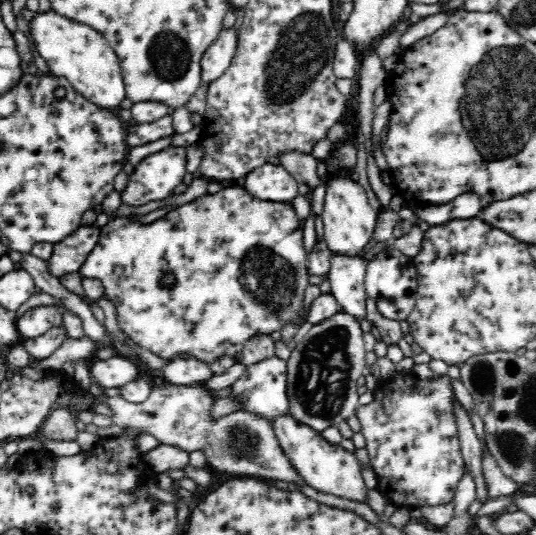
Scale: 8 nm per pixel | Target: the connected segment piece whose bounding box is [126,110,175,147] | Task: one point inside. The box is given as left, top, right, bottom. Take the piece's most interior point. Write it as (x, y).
(137, 135)

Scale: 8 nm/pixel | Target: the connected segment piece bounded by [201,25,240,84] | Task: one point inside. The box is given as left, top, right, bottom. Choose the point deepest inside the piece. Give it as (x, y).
(216, 59)

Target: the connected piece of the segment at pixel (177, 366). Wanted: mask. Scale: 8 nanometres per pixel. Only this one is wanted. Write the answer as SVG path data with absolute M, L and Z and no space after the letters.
M194 356L190 359L175 357L161 368L162 376L174 384L182 385L206 381L214 374L205 361Z

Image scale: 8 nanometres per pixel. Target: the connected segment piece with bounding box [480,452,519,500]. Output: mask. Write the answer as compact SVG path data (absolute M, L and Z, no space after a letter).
M491 452L480 454L480 475L484 479L488 500L513 495L519 486L502 472L498 461Z

